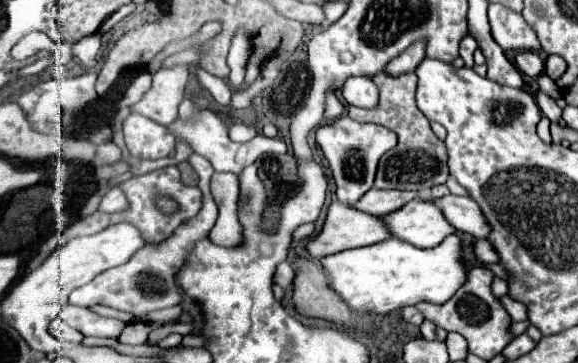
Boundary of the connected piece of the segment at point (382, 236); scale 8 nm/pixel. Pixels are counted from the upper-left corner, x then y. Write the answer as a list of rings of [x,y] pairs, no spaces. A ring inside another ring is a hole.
[[[334,201],[330,205],[330,209],[328,209],[328,217],[326,217],[324,229],[320,231],[320,235],[316,235],[316,237],[312,237],[308,241],[308,251],[310,251],[312,257],[322,259],[326,255],[340,253],[340,251],[346,251],[346,249],[374,245],[374,243],[380,243],[380,241],[386,241],[388,237],[392,237],[392,233],[388,233],[386,227],[388,225],[384,225],[384,221],[380,221],[380,217],[364,213],[364,211],[358,211],[352,205],[344,205],[340,201]]]

